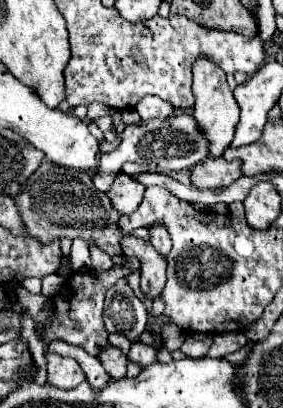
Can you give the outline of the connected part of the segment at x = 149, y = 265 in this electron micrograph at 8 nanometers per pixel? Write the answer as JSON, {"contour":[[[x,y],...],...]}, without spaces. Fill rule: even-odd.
{"contour":[[[126,234],[120,246],[124,256],[134,256],[140,260],[142,266],[140,286],[150,298],[156,298],[166,284],[166,258],[158,254],[150,242],[140,240],[138,236],[132,234]]]}

